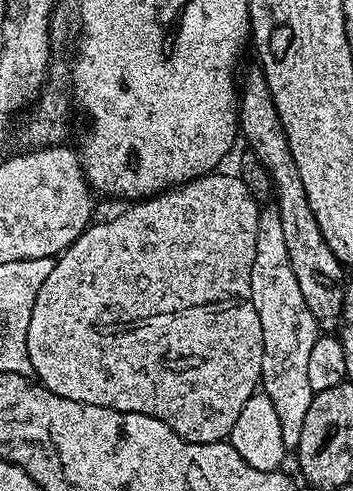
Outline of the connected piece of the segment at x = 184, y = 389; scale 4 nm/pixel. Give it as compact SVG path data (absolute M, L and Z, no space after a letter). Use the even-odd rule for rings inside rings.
M211 173L201 175L199 179L191 179L189 183L183 183L173 189L167 189L159 194L149 196L141 201L134 201L129 204L127 211L119 213L115 219L106 219L103 223L91 222L84 234L76 237L76 241L66 248L61 255L54 259L52 273L45 278L40 286L40 291L36 294L36 301L32 308L32 319L28 321L27 351L31 358L31 369L33 378L47 387L56 397L68 397L68 401L76 401L83 405L100 405L104 409L116 409L124 413L144 413L148 417L156 417L156 421L164 421L168 429L172 429L181 439L186 439L190 443L221 443L229 436L232 425L236 417L240 415L245 402L248 401L259 390L262 377L262 358L264 357L264 333L260 329L260 317L256 317L256 305L252 305L252 261L256 257L256 229L258 228L258 212L260 204L248 193L248 185L237 174L222 175L223 173Z

